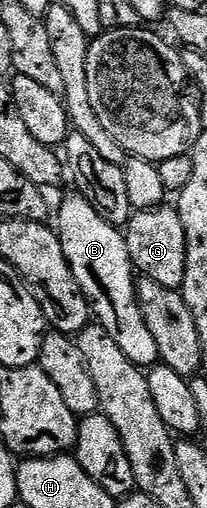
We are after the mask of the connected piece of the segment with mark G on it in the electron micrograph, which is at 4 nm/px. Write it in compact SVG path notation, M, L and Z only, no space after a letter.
M163 204L152 210L131 213L124 233L135 271L142 278L150 278L164 288L181 291L186 271L186 233L177 209L173 205Z

